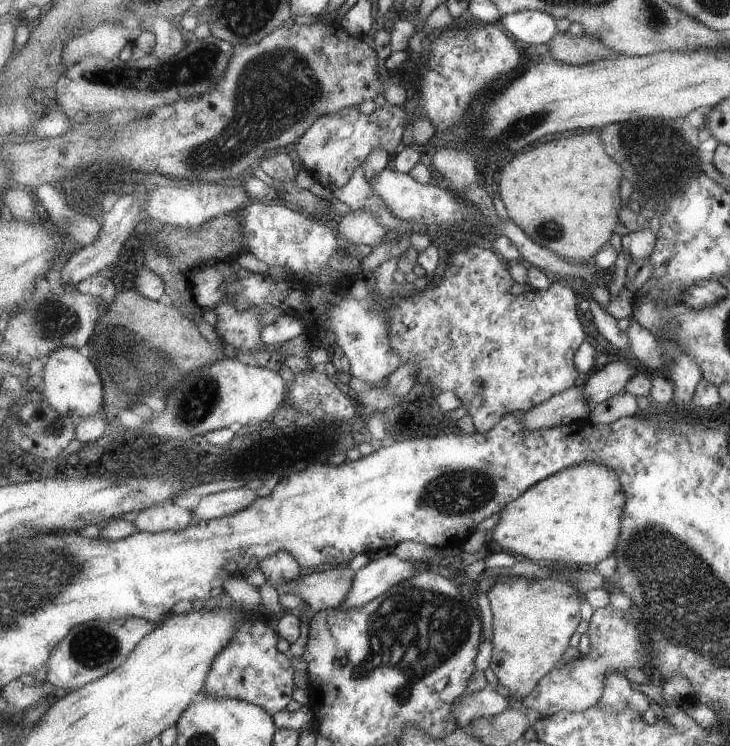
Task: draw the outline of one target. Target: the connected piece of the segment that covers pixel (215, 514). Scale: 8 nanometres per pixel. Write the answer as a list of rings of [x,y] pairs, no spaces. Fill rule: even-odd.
[[[237,488],[205,495],[195,507],[191,508],[197,521],[217,519],[249,508],[259,497],[259,494],[251,488]]]

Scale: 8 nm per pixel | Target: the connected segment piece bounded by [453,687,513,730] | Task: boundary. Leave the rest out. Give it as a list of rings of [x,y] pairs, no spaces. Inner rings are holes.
[[[486,687],[477,692],[466,693],[453,709],[453,715],[457,718],[457,727],[462,730],[481,716],[497,716],[507,710],[513,710],[509,704],[509,696],[502,696],[496,690]]]

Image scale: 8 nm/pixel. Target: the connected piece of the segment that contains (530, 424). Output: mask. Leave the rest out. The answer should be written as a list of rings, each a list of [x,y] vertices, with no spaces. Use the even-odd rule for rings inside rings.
[[[581,381],[541,405],[521,413],[519,420],[523,422],[525,430],[535,432],[542,428],[555,428],[555,426],[563,426],[579,420],[587,421],[591,411],[591,400],[585,394],[585,386]]]

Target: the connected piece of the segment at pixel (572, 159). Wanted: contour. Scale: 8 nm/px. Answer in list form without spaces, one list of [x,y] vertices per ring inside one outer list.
[[[595,129],[595,132],[586,132],[582,134],[575,134],[575,136],[569,136],[569,138],[559,138],[556,140],[550,140],[529,150],[529,152],[521,152],[517,154],[516,157],[511,159],[501,171],[501,176],[499,183],[497,184],[499,198],[504,202],[506,207],[506,212],[508,216],[512,219],[517,226],[523,228],[537,244],[548,248],[559,254],[559,256],[569,260],[569,262],[590,262],[593,260],[593,256],[601,250],[605,244],[609,244],[611,236],[615,234],[615,228],[620,221],[620,212],[624,205],[624,199],[622,194],[622,184],[624,181],[624,170],[622,165],[620,165],[611,155],[607,154],[605,142],[601,138],[601,132]]]

